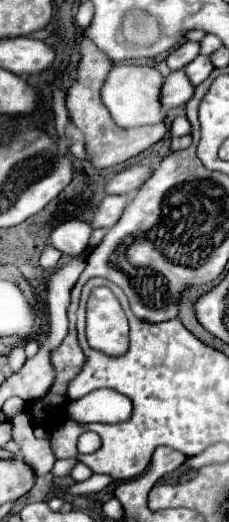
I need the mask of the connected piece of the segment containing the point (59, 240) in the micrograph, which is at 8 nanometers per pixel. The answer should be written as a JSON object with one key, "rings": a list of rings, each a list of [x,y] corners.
{"rings":[[[77,219],[63,221],[51,233],[51,245],[59,249],[63,255],[79,257],[89,247],[91,231],[93,231],[91,225],[85,221],[77,221]]]}

